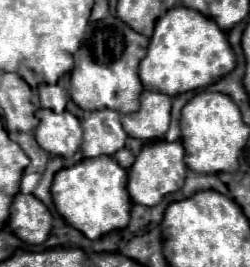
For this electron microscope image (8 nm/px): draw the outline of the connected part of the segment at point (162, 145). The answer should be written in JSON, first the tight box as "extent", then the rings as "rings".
{"extent":[128,140,186,206],"rings":[[[166,140],[150,142],[140,150],[140,154],[136,156],[134,164],[128,170],[128,194],[134,204],[156,206],[156,204],[160,204],[160,200],[166,194],[182,188],[184,174],[186,174],[184,146],[180,140],[176,140],[176,142],[166,142]]]}

